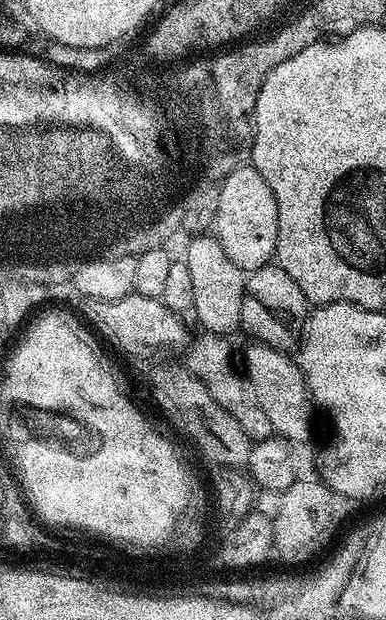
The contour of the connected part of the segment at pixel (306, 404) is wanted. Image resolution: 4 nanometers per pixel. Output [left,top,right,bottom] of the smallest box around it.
[246,341,316,440]

